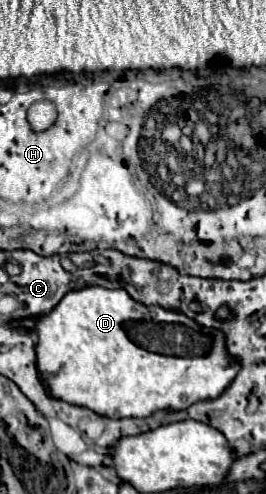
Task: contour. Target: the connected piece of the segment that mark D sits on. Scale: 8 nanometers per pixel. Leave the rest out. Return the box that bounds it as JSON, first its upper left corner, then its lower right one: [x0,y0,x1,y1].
[36,286,240,418]

